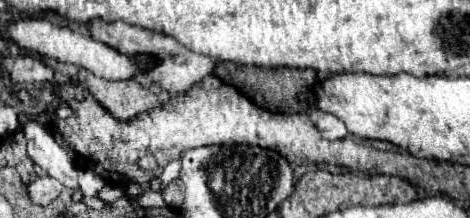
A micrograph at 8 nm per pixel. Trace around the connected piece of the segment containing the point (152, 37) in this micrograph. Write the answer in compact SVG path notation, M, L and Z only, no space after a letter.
M92 18L88 22L88 30L94 40L108 44L122 54L152 54L154 58L158 58L160 64L156 68L152 68L150 72L146 72L146 76L152 78L154 82L158 82L168 94L180 94L180 92L190 90L196 82L200 82L204 76L212 74L212 70L214 70L212 58L184 48L178 40L174 40L170 36L164 36L164 34L158 34L152 30L144 30L140 26L130 26L120 20L118 22L104 22L100 18Z

